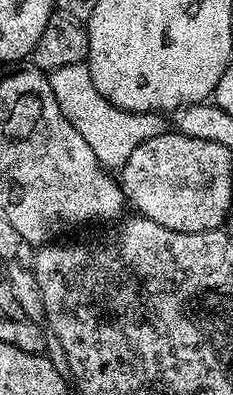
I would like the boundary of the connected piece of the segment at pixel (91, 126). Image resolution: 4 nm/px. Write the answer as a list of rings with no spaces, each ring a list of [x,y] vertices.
[[[87,62],[78,65],[62,65],[62,69],[47,72],[47,76],[50,89],[62,109],[62,117],[66,117],[66,121],[70,121],[70,125],[74,125],[74,129],[78,129],[82,137],[86,137],[86,145],[94,149],[94,157],[98,157],[98,161],[106,169],[123,167],[130,153],[138,149],[138,145],[150,141],[150,137],[163,135],[169,130],[169,120],[167,123],[164,120],[167,118],[163,114],[123,111],[110,101],[106,101],[106,97],[102,97],[102,93],[94,89],[94,77],[90,77]]]

